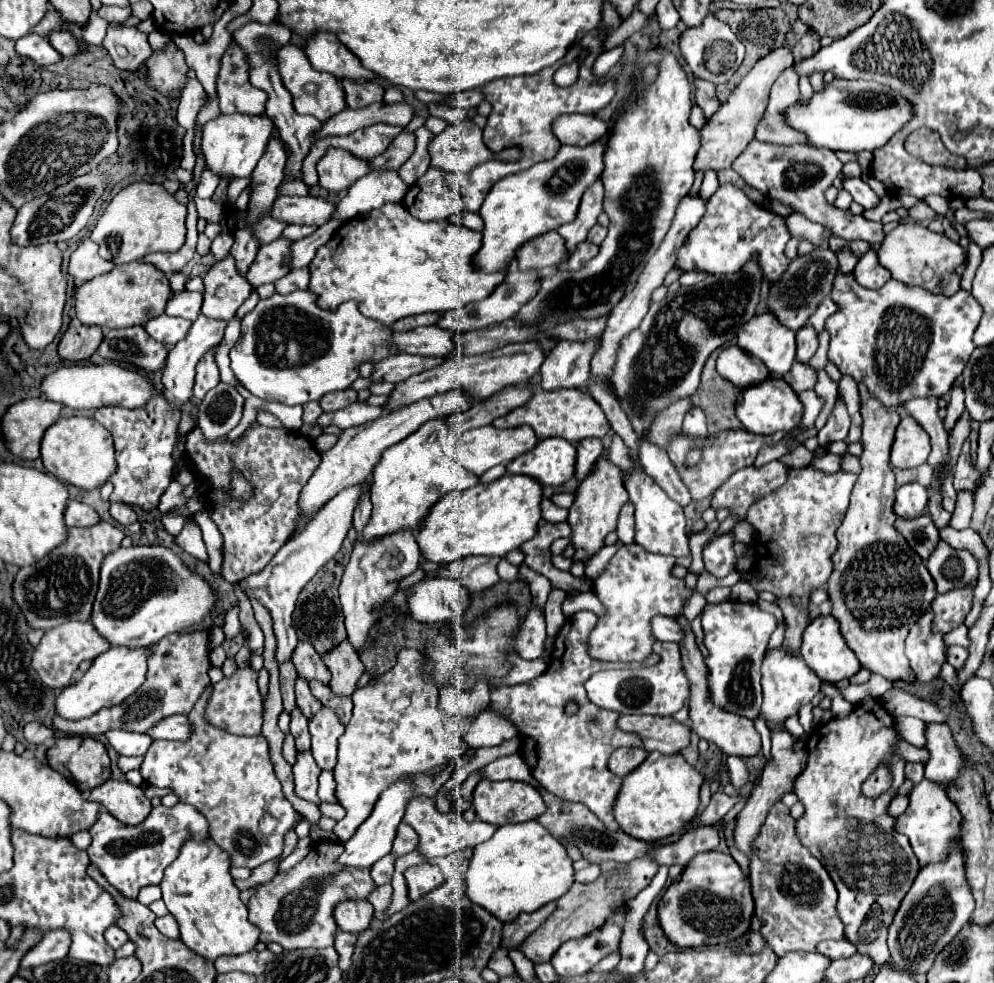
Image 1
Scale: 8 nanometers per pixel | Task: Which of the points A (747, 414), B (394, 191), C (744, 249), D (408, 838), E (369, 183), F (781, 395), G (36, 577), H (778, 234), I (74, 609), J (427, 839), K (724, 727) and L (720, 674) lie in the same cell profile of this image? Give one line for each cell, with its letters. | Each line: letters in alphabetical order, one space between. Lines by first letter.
A F
B E
C H
D
G I
J
K
L

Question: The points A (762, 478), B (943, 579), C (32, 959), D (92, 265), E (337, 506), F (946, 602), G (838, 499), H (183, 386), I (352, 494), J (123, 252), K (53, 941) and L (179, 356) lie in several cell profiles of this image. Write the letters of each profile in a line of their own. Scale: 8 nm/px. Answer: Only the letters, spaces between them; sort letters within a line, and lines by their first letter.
A
B
C K
D
E I
F
G
H L
J

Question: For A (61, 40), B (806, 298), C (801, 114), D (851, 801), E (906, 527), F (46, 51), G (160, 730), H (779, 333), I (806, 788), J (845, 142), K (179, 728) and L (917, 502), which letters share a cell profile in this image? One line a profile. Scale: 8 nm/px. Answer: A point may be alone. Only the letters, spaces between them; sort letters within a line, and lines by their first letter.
A
B
C J
D I
E
F
G K
H
L

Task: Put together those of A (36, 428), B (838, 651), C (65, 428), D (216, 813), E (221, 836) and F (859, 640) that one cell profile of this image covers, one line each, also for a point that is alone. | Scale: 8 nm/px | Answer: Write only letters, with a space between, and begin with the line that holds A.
A
B
C
D E
F

